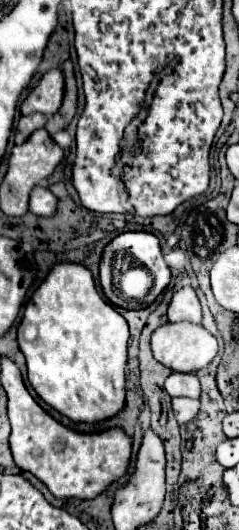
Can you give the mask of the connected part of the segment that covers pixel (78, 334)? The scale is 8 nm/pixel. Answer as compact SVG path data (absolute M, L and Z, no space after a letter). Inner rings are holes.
M60 262L50 268L44 282L34 290L24 306L24 316L18 328L18 344L26 356L28 380L32 388L48 406L60 414L74 422L98 422L118 414L124 408L128 322L98 294L92 272L86 266L76 262ZM28 322L38 326L36 342L26 342L22 336L24 324Z

